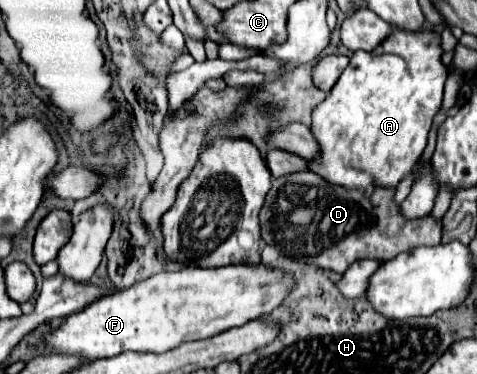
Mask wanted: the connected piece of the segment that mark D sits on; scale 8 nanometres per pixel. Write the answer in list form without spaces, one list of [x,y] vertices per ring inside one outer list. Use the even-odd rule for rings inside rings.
[[[309,170],[273,178],[273,186],[259,212],[261,238],[301,264],[315,264],[339,274],[355,260],[371,258],[387,262],[417,246],[439,244],[441,222],[431,216],[405,220],[393,202],[393,194],[393,190],[377,188],[371,198],[365,198],[359,190],[345,190],[323,182],[321,176]]]

